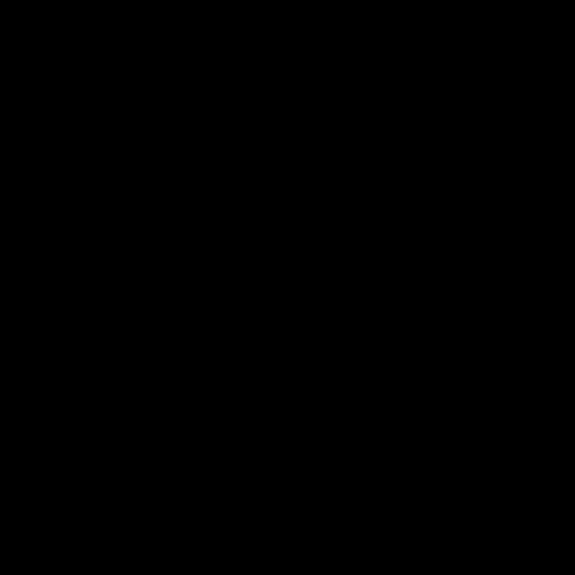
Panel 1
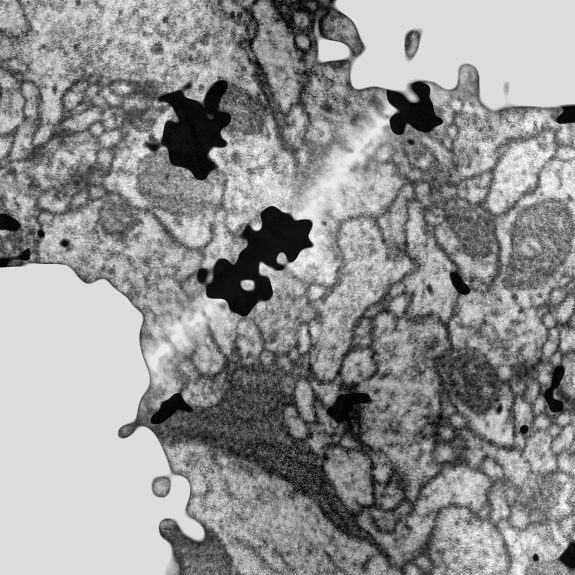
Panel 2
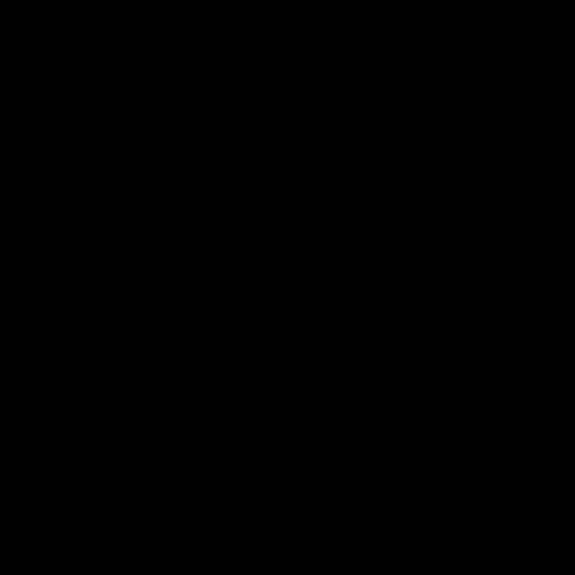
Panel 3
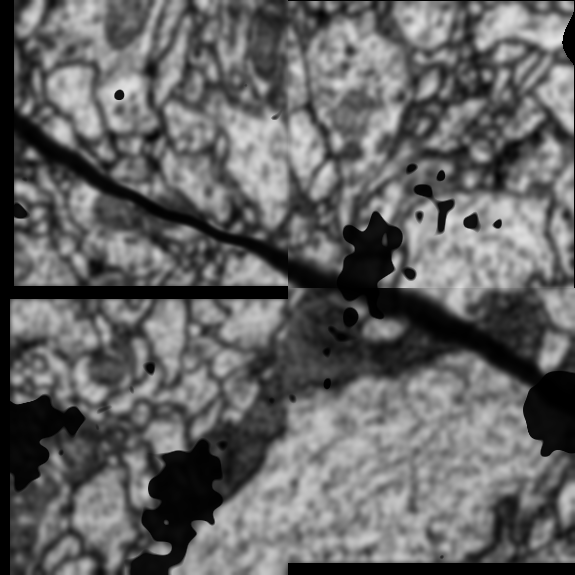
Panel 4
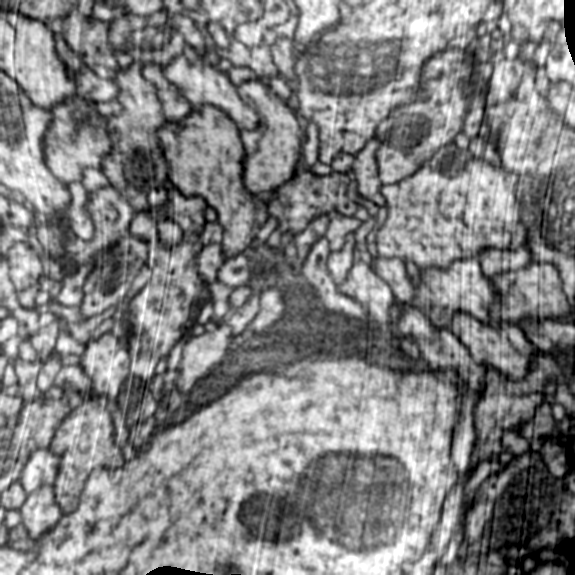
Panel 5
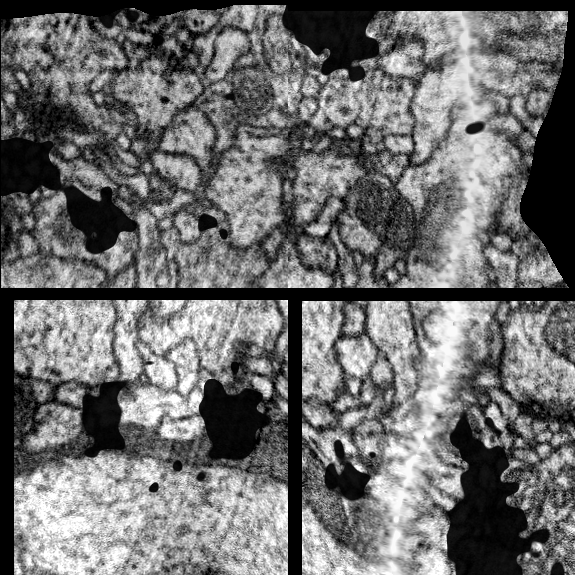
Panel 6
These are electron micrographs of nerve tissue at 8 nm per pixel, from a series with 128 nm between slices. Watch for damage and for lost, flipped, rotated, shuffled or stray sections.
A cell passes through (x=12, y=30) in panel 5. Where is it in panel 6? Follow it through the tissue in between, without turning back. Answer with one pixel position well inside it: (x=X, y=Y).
(x=435, y=93)

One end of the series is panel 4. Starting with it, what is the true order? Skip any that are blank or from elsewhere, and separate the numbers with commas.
4, 6, 2, 5

